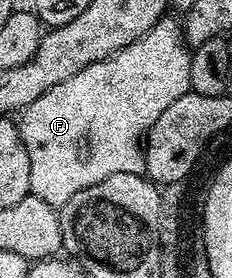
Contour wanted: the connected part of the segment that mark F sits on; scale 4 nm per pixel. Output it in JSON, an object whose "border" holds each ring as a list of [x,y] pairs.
{"border":[[[171,17],[160,19],[141,39],[134,41],[130,45],[126,45],[126,49],[122,49],[118,53],[114,53],[94,65],[86,65],[86,69],[74,73],[74,77],[66,77],[66,81],[54,85],[54,89],[46,89],[46,93],[42,93],[42,97],[38,97],[38,101],[34,101],[29,107],[25,107],[23,111],[19,112],[18,126],[20,136],[26,145],[26,153],[30,157],[31,194],[42,197],[42,201],[46,201],[46,205],[59,209],[64,206],[66,201],[70,201],[70,197],[74,197],[74,193],[78,193],[90,185],[98,185],[98,181],[106,181],[106,177],[114,177],[114,173],[145,174],[144,153],[148,132],[154,123],[158,121],[158,117],[166,109],[170,109],[170,105],[174,105],[174,101],[178,101],[178,97],[189,94],[192,90],[192,86],[190,85],[192,51],[184,38],[184,29],[181,20],[176,17],[172,18],[174,19],[171,19]]]}

